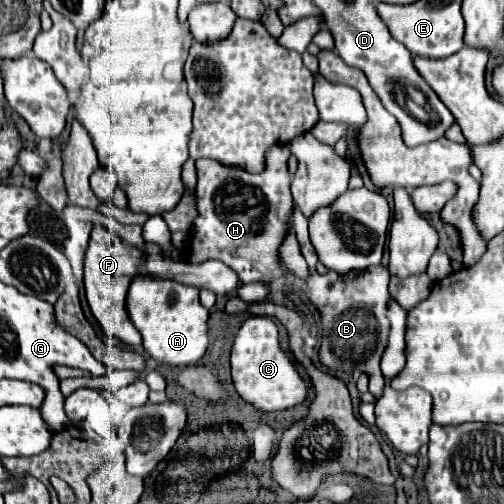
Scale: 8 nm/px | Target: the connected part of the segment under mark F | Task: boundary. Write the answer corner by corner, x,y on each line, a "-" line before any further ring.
96,225
90,235
90,245
84,257
84,287
86,301
90,305
92,315
96,317
102,331
112,339
120,339
126,345
138,347
142,345
142,337
138,329
134,329
132,321
126,313
126,293
130,281
138,275
138,265
142,265
142,249
132,245
124,245
122,239
110,233
106,227

